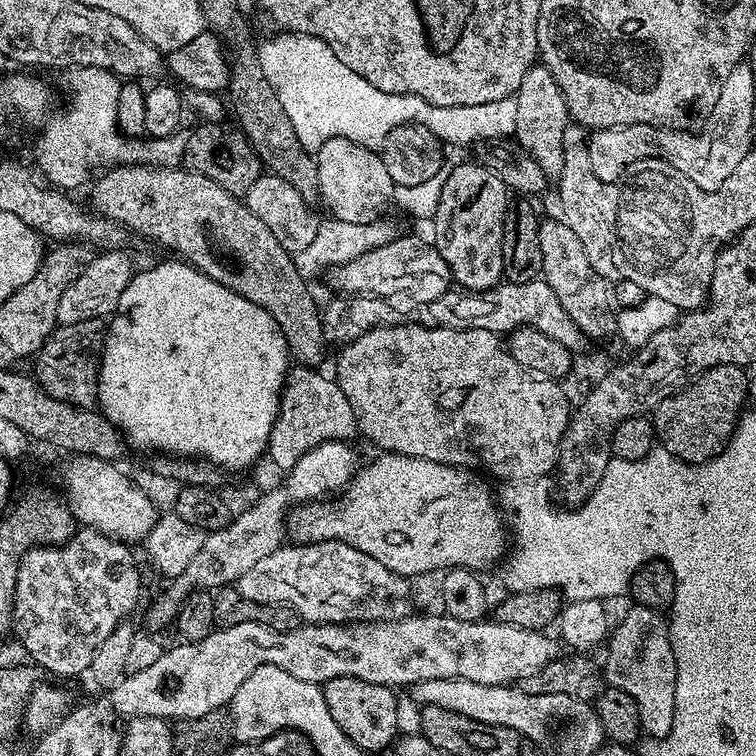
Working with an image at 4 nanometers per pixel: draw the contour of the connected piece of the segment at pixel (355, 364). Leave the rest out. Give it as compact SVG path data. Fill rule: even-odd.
M395 322L372 328L360 337L345 343L339 350L341 352L340 357L336 360L334 379L339 384L342 394L346 394L346 402L350 402L350 410L354 410L359 435L373 440L380 450L397 452L414 458L426 458L430 462L453 464L456 468L479 470L489 477L497 476L500 480L508 480L504 482L536 482L544 478L540 476L546 475L547 472L551 473L555 469L562 434L570 419L568 396L560 389L561 385L557 381L526 372L518 362L514 362L505 341L490 330L427 328L427 326L415 322L409 322L409 324Z

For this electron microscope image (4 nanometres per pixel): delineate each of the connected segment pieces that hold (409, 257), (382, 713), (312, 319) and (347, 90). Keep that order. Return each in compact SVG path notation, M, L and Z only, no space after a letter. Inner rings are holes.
M400 234L386 246L370 250L361 257L345 264L331 267L326 272L328 284L336 294L359 294L393 298L392 296L413 296L416 302L432 302L442 297L453 287L452 271L442 258L440 251L431 243L416 236Z
M339 676L330 678L323 684L326 707L334 717L334 722L365 754L380 752L383 748L391 749L398 733L398 696L387 684L371 684L362 682L362 678Z
M121 164L119 167L109 167L107 170L101 171L99 175L96 177L97 180L93 182L92 184L92 204L91 207L95 209L99 215L102 216L108 216L112 220L116 220L119 222L119 224L124 225L125 228L129 228L133 234L135 234L137 237L140 236L145 236L146 239L148 240L153 240L154 243L156 244L162 244L166 248L173 248L175 255L177 257L183 258L187 263L191 264L193 268L198 268L200 269L200 272L202 274L206 274L210 278L214 278L214 282L218 282L222 286L226 286L230 290L234 290L238 294L242 294L242 298L246 298L250 302L254 302L258 306L262 306L268 313L270 314L270 318L274 318L274 322L278 326L278 330L281 332L281 334L284 335L284 341L288 344L288 351L290 353L291 359L295 361L297 365L300 366L320 366L320 363L323 362L324 360L324 346L326 347L326 339L324 337L324 326L323 322L321 320L321 313L318 311L318 304L316 308L316 300L314 297L312 297L312 292L310 289L307 288L309 286L305 281L302 279L302 277L299 274L299 271L295 268L295 262L293 260L293 253L287 252L285 248L282 246L282 242L278 242L278 238L274 238L274 234L270 234L270 226L266 226L266 222L262 222L262 218L258 218L257 216L254 215L254 213L251 212L251 210L248 209L247 203L241 197L234 196L232 195L231 192L227 192L226 190L222 190L222 186L218 186L218 182L214 182L210 178L206 178L202 174L198 174L197 172L193 172L189 170L187 167L184 166L179 166L179 167L174 167L174 168L155 168L155 167L148 167L144 164Z
M280 32L259 45L260 65L298 134L298 142L310 150L318 150L330 138L346 138L376 150L394 126L421 124L445 145L476 144L479 140L500 142L516 134L516 102L511 96L498 102L482 102L482 106L434 106L426 98L414 94L386 94L366 82L350 66L342 66L334 58L334 50L317 36L299 36L297 32Z

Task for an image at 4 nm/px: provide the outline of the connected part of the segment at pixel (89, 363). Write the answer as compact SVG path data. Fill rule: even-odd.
M103 319L70 322L56 327L48 341L40 347L35 357L34 379L41 390L76 408L89 410L97 407L98 382L100 381L100 356L104 353L106 324Z

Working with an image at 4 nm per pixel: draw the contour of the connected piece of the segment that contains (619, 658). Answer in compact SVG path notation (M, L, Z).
M632 606L617 624L615 621L606 641L607 648L608 657L604 664L602 662L603 679L611 687L634 698L645 737L653 740L666 738L674 722L676 663L665 617L652 608Z

